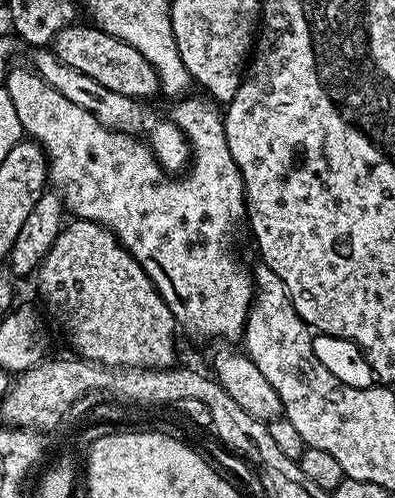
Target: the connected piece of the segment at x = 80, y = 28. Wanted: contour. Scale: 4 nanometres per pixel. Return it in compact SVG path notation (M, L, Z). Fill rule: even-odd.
M73 23L65 29L58 30L50 42L50 49L62 63L74 67L75 71L80 71L83 75L88 75L90 79L96 79L102 86L120 95L150 99L148 97L161 92L160 80L154 67L150 67L150 63L146 63L146 58L138 51L134 51L130 43L122 43L122 39L96 28L91 23L80 24Z

